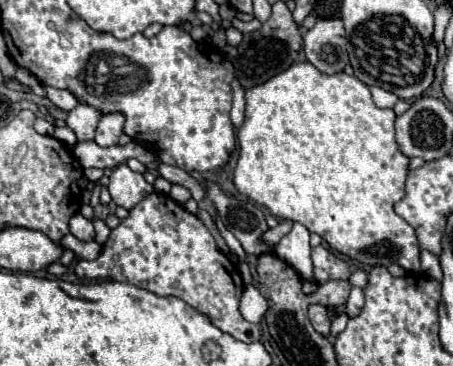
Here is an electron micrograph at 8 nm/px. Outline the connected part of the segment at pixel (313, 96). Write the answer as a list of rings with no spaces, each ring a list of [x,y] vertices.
[[[309,61],[303,63],[293,63],[287,71],[271,77],[267,83],[257,85],[253,89],[245,91],[245,99],[247,99],[247,107],[245,107],[245,123],[237,129],[237,139],[239,139],[239,161],[235,167],[235,175],[233,175],[233,183],[237,187],[239,193],[247,195],[249,199],[257,201],[259,205],[267,207],[277,219],[287,219],[287,221],[297,221],[303,227],[307,227],[309,233],[317,233],[323,237],[323,241],[333,247],[335,251],[351,257],[357,263],[363,265],[399,265],[411,273],[419,273],[421,267],[421,249],[419,249],[419,241],[415,235],[415,229],[403,221],[397,213],[395,213],[395,203],[401,201],[405,197],[405,181],[409,175],[409,157],[403,155],[399,151],[399,145],[395,143],[395,111],[393,109],[379,109],[369,93],[369,87],[365,83],[361,83],[357,77],[349,77],[345,73],[335,73],[335,75],[325,75],[321,71],[317,71]]]

